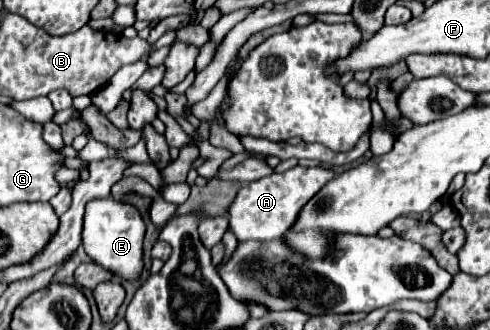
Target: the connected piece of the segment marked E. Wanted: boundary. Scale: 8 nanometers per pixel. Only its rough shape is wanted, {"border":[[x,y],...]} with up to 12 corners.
{"border":[[111,197],[87,203],[85,253],[123,281],[143,269],[145,223]]}

